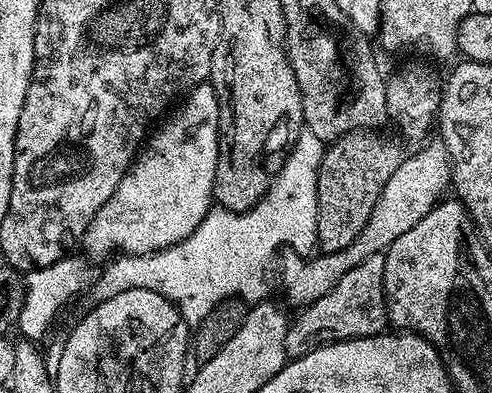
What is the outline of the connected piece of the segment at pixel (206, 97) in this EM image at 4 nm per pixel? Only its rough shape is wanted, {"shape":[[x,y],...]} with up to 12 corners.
{"shape":[[205,81],[151,132],[88,226],[149,255],[213,210],[222,99]]}

